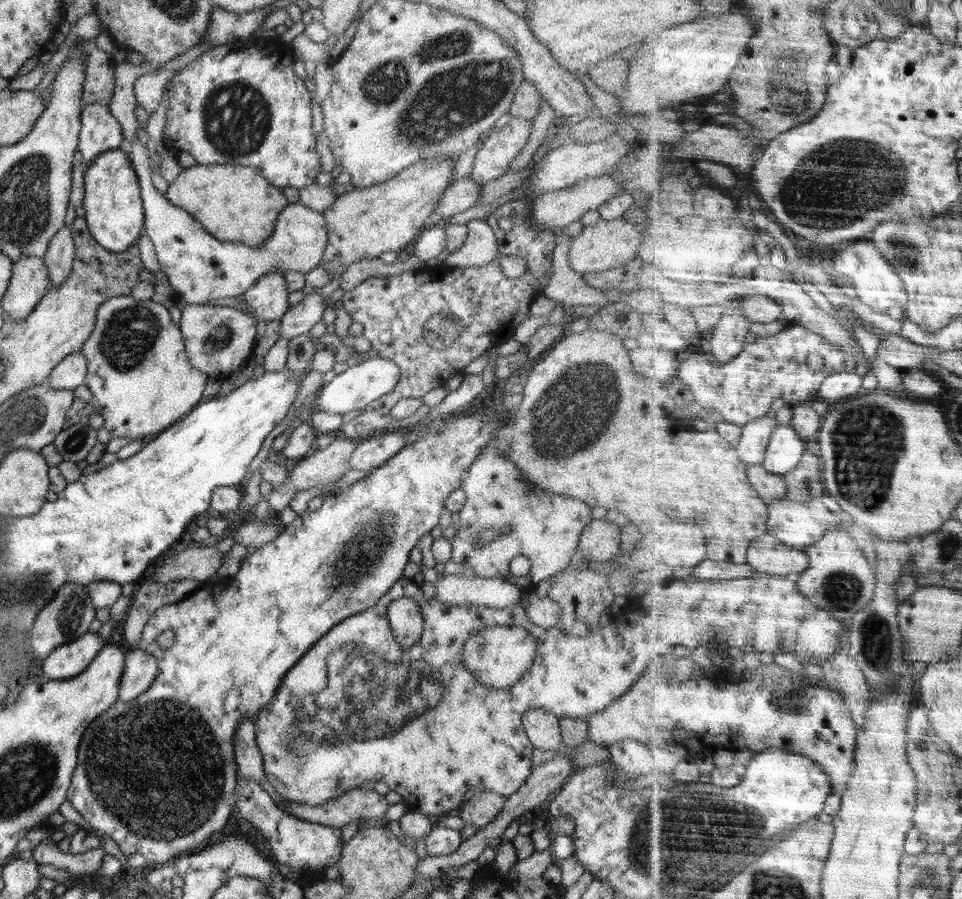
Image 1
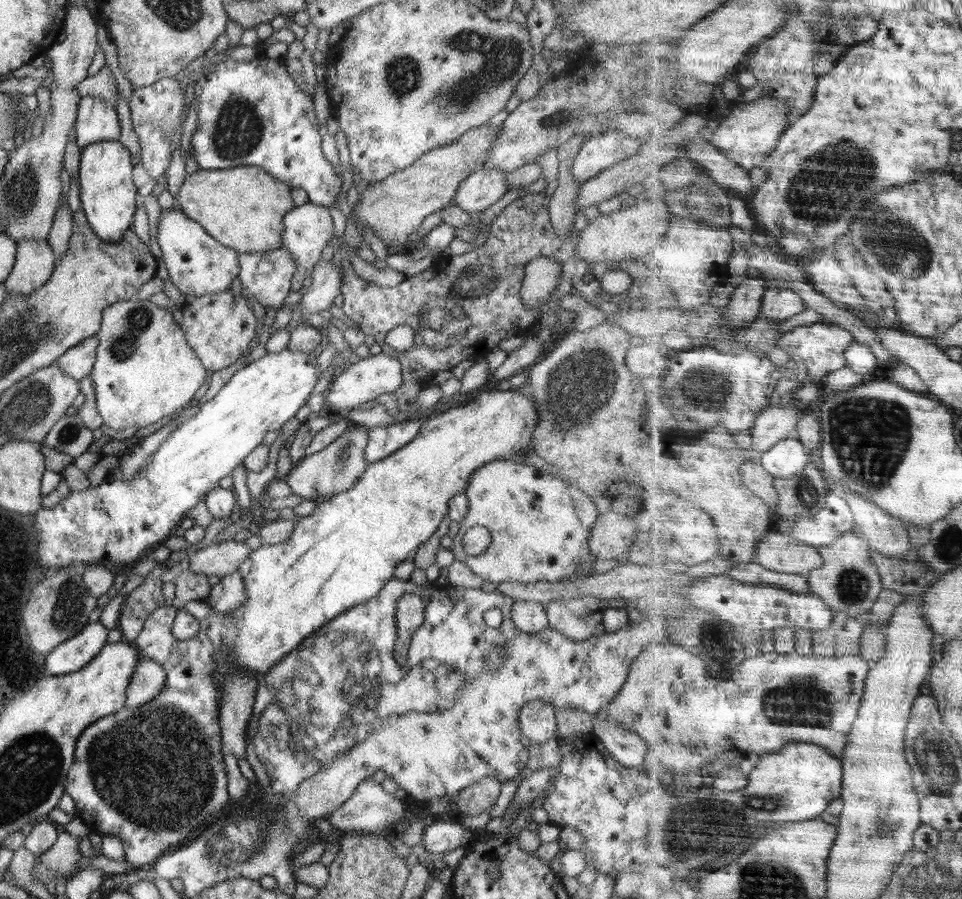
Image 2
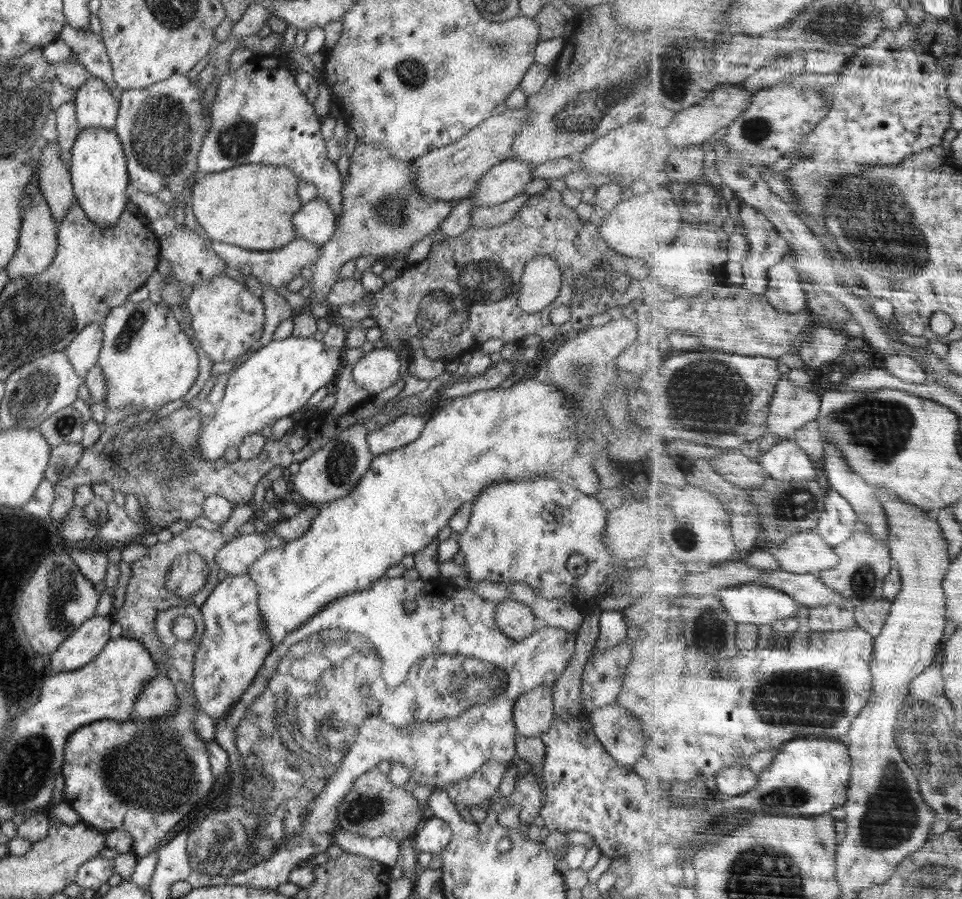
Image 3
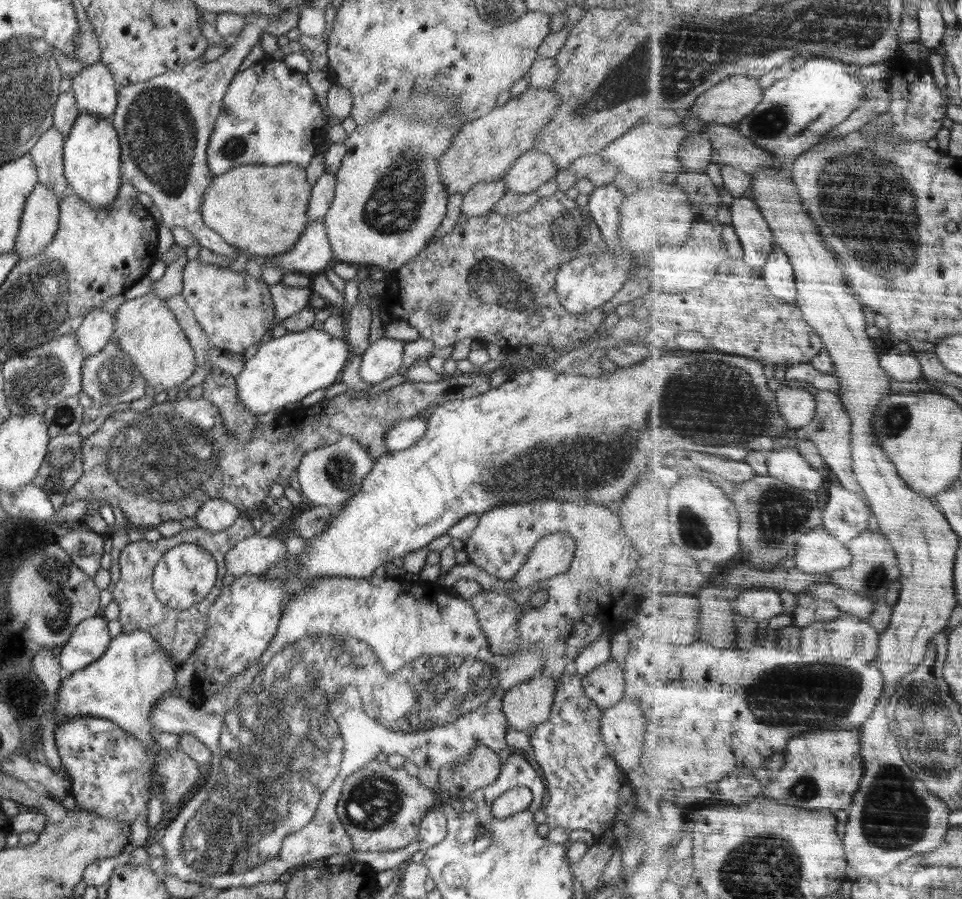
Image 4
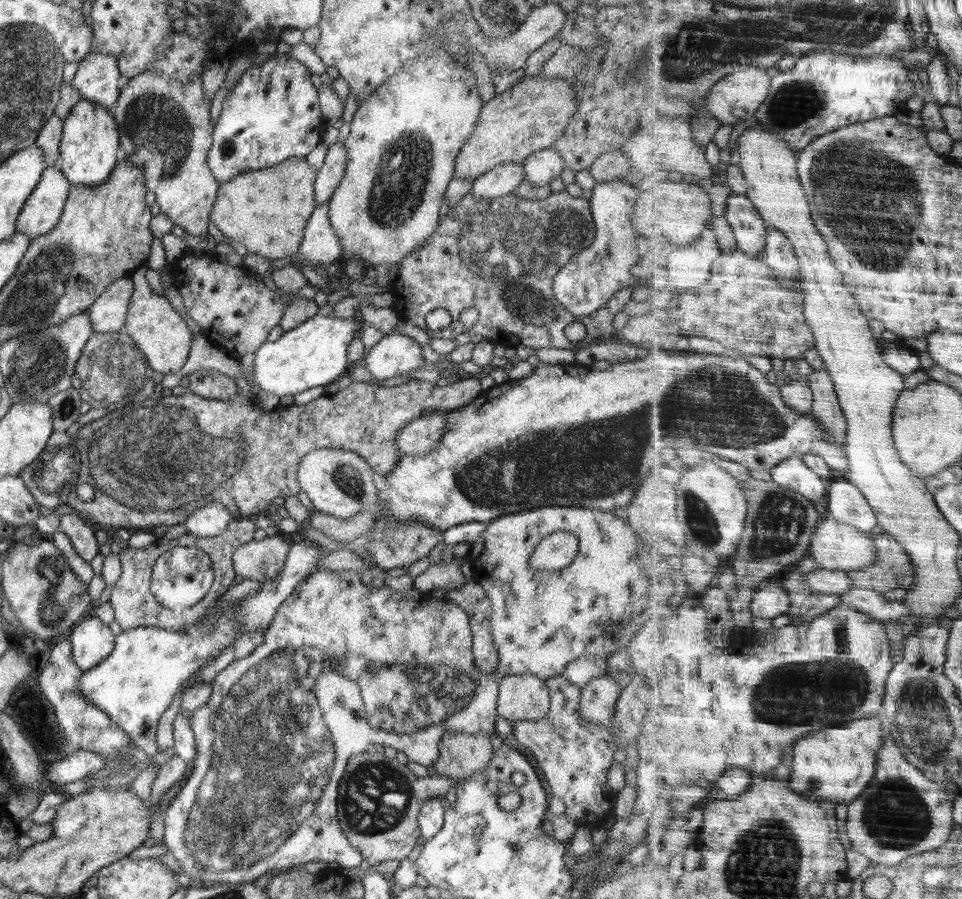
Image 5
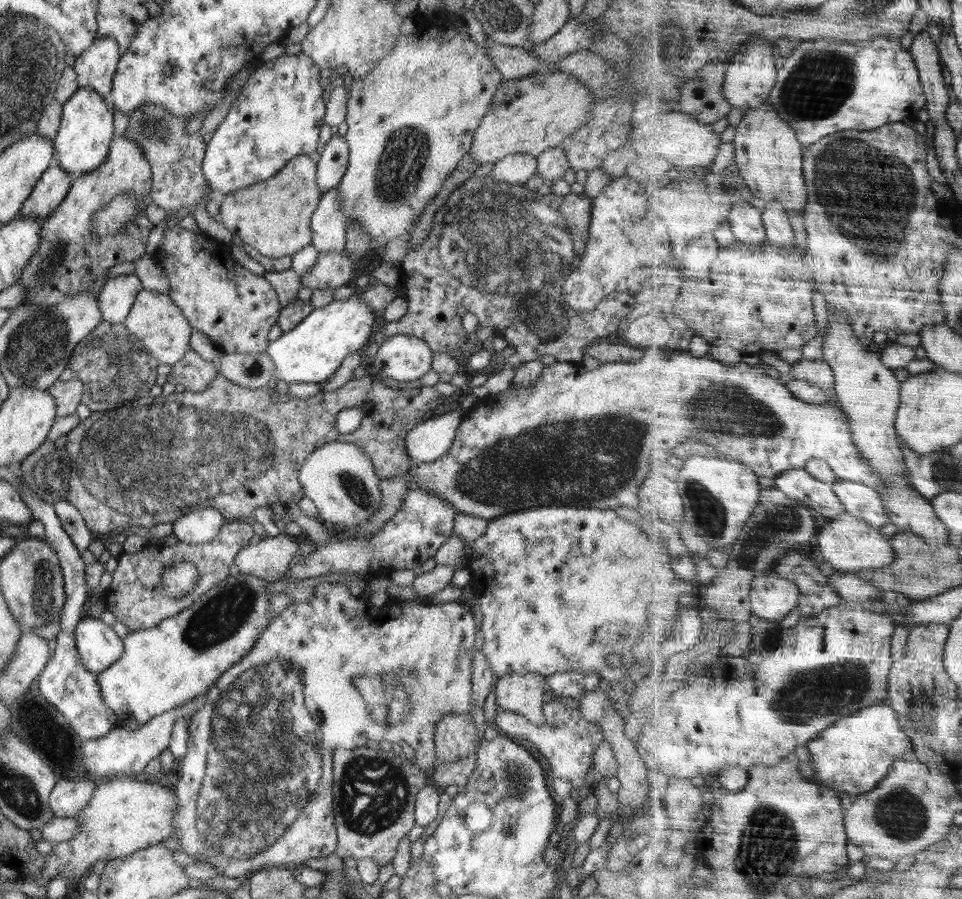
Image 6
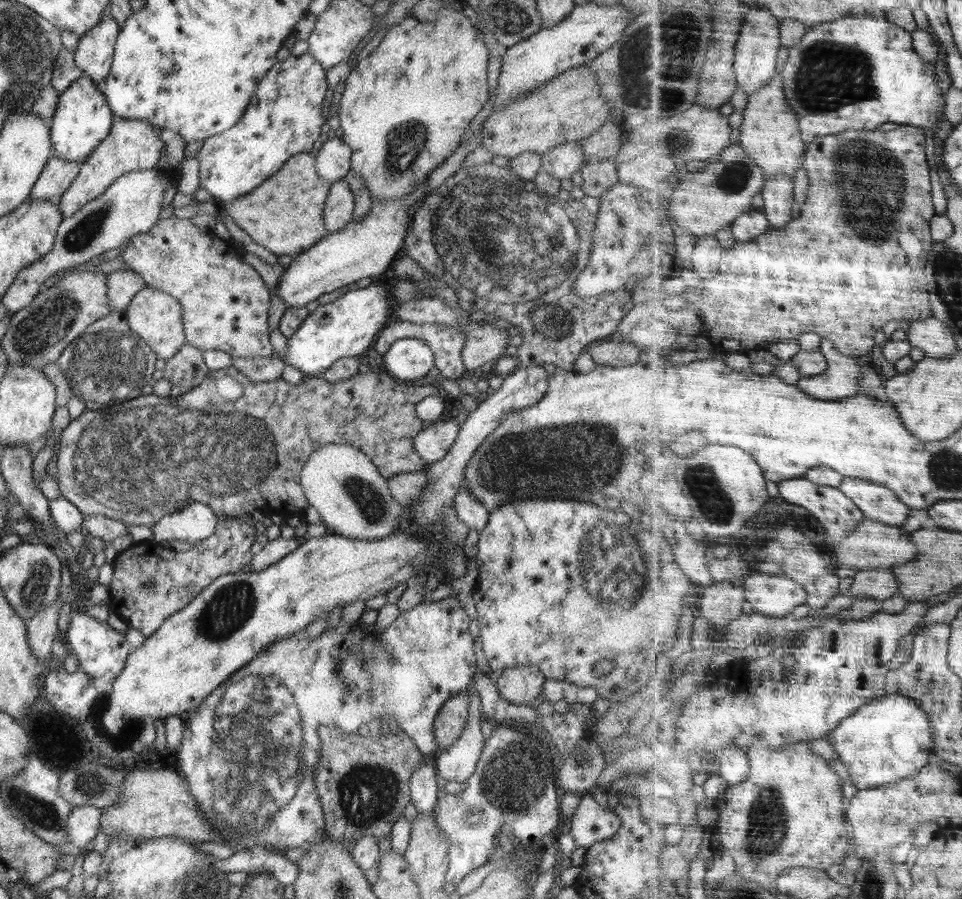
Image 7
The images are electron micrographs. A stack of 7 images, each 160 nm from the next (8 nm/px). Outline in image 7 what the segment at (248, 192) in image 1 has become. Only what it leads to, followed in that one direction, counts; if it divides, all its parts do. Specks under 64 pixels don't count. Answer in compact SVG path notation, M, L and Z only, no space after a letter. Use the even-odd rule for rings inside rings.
M310 153L291 156L275 175L252 192L223 204L222 211L227 211L244 232L272 254L294 258L328 234L323 211L331 182L317 173L315 164Z

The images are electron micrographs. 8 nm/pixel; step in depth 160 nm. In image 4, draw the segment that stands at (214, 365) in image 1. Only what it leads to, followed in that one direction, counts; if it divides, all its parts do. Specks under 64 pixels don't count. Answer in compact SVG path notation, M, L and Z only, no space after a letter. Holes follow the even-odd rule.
M197 258L185 265L183 280L182 297L215 350L242 355L264 338L274 322L269 287L247 271L234 271L230 266L219 267Z

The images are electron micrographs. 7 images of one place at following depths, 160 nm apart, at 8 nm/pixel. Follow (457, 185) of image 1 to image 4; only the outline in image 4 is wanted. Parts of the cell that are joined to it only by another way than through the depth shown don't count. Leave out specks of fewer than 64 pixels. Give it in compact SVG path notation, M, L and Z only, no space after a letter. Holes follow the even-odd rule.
M534 148L521 154L502 179L506 181L508 191L516 194L530 194L531 192L535 192L539 186L548 182L550 178L555 177L557 171L557 164L553 162L552 158Z

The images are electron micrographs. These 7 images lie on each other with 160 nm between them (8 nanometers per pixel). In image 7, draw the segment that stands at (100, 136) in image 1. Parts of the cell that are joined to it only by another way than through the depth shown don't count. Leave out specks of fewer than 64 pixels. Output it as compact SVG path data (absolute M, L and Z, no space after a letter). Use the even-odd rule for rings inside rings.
M102 16L100 22L79 38L77 49L73 51L76 66L95 84L110 72L120 29L115 18Z

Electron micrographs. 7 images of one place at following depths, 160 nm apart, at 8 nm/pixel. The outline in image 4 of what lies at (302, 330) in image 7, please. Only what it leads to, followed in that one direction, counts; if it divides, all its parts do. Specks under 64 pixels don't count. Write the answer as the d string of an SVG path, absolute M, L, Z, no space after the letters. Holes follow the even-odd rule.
M308 328L308 330L288 332L280 338L272 338L262 344L260 349L250 360L245 360L244 368L240 374L234 376L237 382L240 402L256 417L256 414L266 414L266 412L283 411L287 404L299 405L302 398L319 388L328 388L339 381L339 375L347 366L350 353L349 346L343 338L332 338L324 330Z

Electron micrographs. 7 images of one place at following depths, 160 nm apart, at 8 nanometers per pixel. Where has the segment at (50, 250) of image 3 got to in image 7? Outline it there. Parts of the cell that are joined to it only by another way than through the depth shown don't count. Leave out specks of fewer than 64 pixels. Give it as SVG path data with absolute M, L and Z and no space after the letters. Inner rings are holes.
M53 154L36 179L29 198L33 202L34 200L50 201L58 205L61 196L79 173L80 165L80 163L61 159Z

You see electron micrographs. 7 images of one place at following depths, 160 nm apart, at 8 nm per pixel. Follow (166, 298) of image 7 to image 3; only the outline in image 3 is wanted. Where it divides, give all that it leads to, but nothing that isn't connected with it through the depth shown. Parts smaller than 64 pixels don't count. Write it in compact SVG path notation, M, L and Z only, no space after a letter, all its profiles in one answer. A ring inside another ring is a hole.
M149 299L144 302L127 301L122 306L115 306L107 315L104 325L101 326L104 334L102 349L98 356L98 366L103 372L107 382L107 395L104 404L110 410L122 410L128 402L130 410L134 406L142 406L142 410L157 410L159 412L168 410L172 406L178 405L183 396L192 385L199 371L198 354L194 344L180 329L179 322L173 316L172 310L168 306L154 304Z

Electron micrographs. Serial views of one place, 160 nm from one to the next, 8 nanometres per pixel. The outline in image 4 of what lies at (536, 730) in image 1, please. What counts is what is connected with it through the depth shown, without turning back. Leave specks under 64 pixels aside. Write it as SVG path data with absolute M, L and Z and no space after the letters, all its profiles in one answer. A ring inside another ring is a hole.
M540 672L534 673L528 680L510 687L502 699L502 708L509 726L529 733L536 725L547 721L554 704L557 680L558 677L548 678Z

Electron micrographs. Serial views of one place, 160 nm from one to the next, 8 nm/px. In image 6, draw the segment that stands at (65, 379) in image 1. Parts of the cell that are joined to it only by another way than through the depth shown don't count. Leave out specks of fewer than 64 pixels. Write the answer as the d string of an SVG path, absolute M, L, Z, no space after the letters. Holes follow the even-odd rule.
M134 273L106 279L97 298L102 320L108 324L123 324L142 290L141 281Z

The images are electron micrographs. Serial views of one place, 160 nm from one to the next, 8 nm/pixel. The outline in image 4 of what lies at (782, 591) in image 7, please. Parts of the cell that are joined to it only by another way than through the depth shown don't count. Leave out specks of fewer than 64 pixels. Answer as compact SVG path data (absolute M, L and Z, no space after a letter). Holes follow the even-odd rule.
M750 588L734 600L736 612L757 622L786 613L784 598L776 588Z

